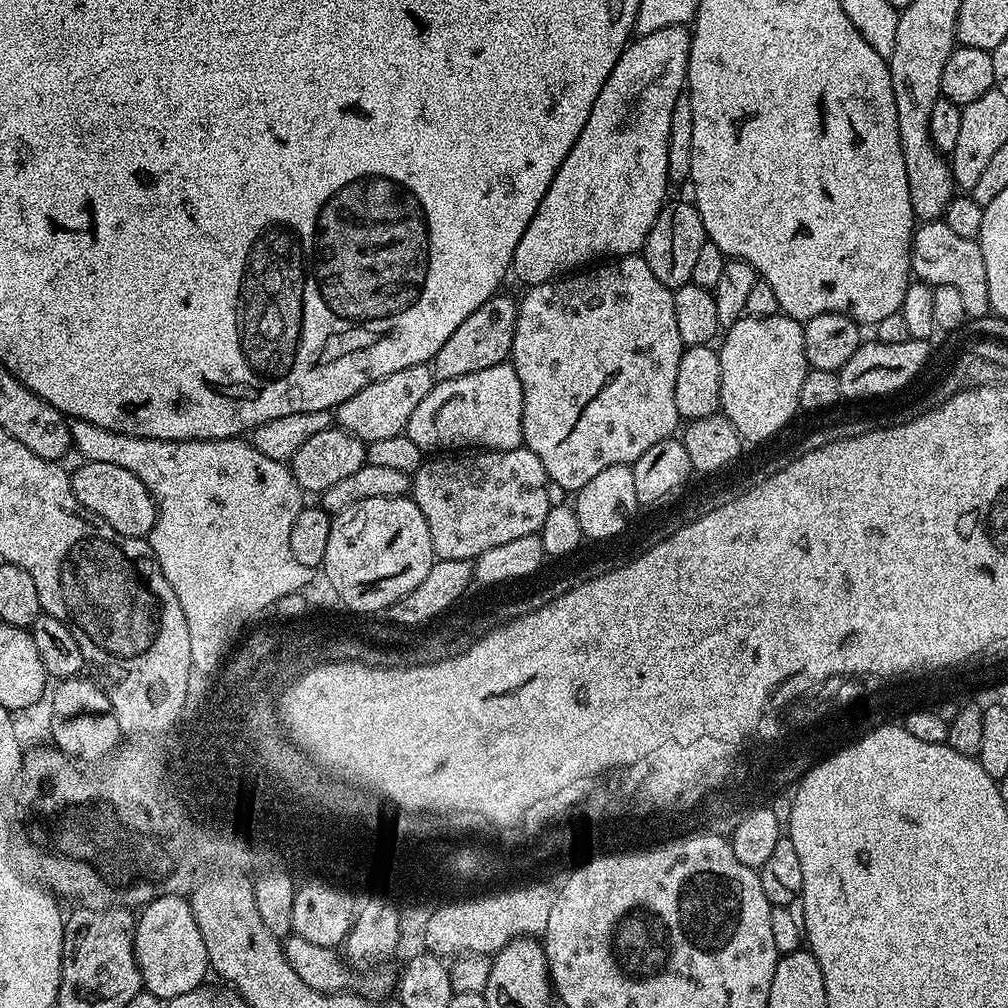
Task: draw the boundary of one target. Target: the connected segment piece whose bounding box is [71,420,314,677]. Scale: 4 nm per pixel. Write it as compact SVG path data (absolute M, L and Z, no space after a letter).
M72 420L71 425L72 447L77 453L81 452L81 457L84 460L111 462L113 466L122 466L122 470L130 470L130 474L134 474L134 478L141 480L148 493L152 495L152 501L156 503L156 521L146 539L152 545L152 552L156 556L162 574L166 574L166 582L170 582L174 594L178 594L182 614L186 614L186 630L190 630L190 662L192 663L193 673L197 677L208 676L216 667L216 671L221 667L228 643L236 635L239 637L245 631L243 628L259 612L264 612L267 608L269 611L279 600L290 594L305 591L304 587L311 582L314 572L313 569L302 566L302 562L298 562L298 558L294 558L294 550L290 550L290 530L294 527L294 518L298 518L301 508L305 507L306 500L304 499L306 499L306 496L298 486L292 469L287 463L280 463L273 458L266 457L244 438L233 438L231 440L159 440L158 438L138 438L130 434L118 434L94 426L85 420Z

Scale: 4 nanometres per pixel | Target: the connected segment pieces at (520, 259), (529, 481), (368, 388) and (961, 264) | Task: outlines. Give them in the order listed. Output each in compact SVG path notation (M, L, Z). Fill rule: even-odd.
M683 24L666 26L662 30L654 30L645 36L636 36L624 49L624 53L618 58L614 70L610 70L610 78L606 78L606 86L602 86L602 94L594 98L594 110L590 110L590 118L586 118L586 126L582 126L582 134L578 134L578 142L574 142L574 150L566 154L566 162L554 174L554 182L550 182L550 190L546 190L546 198L542 198L542 206L538 206L538 214L530 218L530 226L526 226L526 234L518 241L518 250L514 250L514 258L510 269L511 275L517 276L524 286L534 284L546 284L549 280L563 278L601 258L619 258L622 256L635 256L641 251L658 218L658 214L664 209L669 199L668 187L668 147L670 146L670 118L674 118L674 102L685 91L688 78L688 55L692 45L692 33Z
M523 446L505 452L494 452L491 450L480 450L475 454L440 454L435 458L425 459L424 463L410 480L410 499L422 510L422 518L426 518L426 526L430 526L430 542L436 560L471 560L475 561L486 550L493 546L502 546L502 542L510 542L514 538L522 538L526 534L537 534L540 531L542 522L546 522L546 514L549 505L546 496L548 475L538 458L530 449Z
M415 364L406 370L398 370L381 380L370 382L354 394L354 398L346 398L334 410L334 420L339 427L352 436L357 436L365 445L382 442L382 438L394 438L407 429L410 414L426 394L430 394L434 383L432 369L428 364Z
M943 219L921 223L912 238L912 276L917 281L933 286L954 286L962 294L966 314L977 320L992 312L990 306L990 286L986 282L986 262L976 240L961 238L950 230Z

